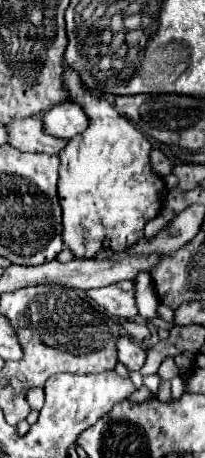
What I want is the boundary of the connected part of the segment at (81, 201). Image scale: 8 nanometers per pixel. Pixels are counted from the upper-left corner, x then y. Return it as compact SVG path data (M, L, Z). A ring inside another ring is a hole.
M65 68L63 74L65 86L71 92L71 100L81 104L91 120L87 132L69 140L69 144L59 152L59 202L63 208L63 244L73 252L75 260L95 260L95 256L109 246L113 254L127 252L143 238L143 226L157 218L163 210L167 186L163 178L151 168L151 142L125 118L121 116L107 100L91 96L79 84L77 72Z

